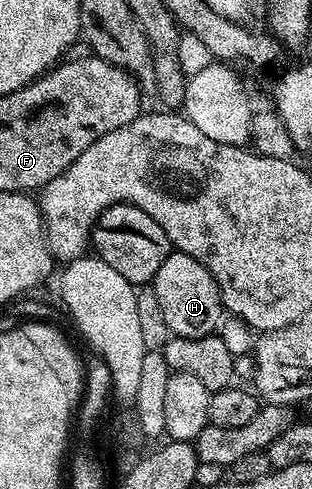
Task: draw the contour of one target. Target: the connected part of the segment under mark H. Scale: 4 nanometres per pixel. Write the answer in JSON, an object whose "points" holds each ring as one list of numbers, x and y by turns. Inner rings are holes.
{"points":[[171,252,167,260,163,260,159,272,155,272,151,285,159,300,159,309,163,311,163,316,167,320,170,335,178,338,202,338,208,334,218,333,217,325,221,322,221,314,223,315,221,293,217,281,213,279,211,272,207,272,207,268,203,268,203,264,199,264,199,260,180,252]]}

